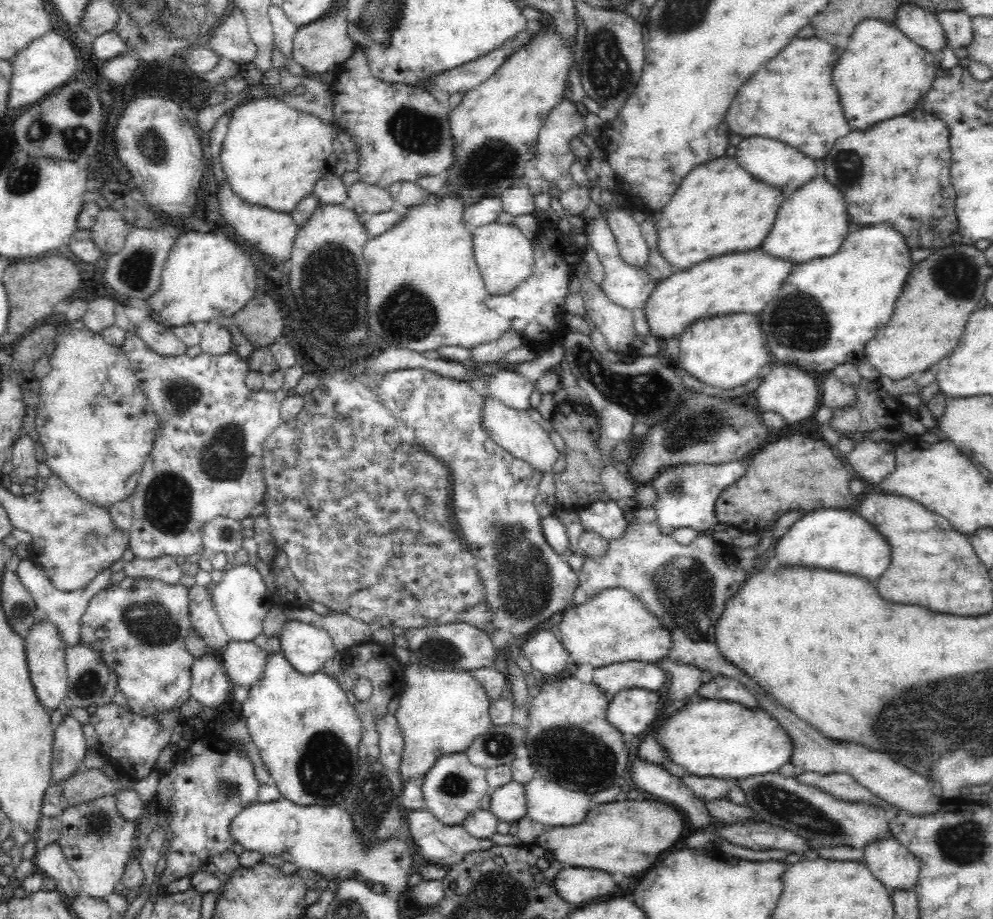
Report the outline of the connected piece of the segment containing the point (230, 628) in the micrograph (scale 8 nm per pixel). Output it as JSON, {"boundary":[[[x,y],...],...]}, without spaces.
{"boundary":[[[247,563],[228,566],[221,582],[209,586],[209,593],[215,612],[231,640],[250,642],[263,633],[263,621],[270,612],[270,606],[266,602],[267,586],[255,566]]]}

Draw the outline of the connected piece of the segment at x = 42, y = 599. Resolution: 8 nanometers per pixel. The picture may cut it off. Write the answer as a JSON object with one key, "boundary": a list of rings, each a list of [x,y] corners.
{"boundary":[[[30,558],[21,560],[15,574],[21,581],[21,584],[31,594],[32,599],[35,601],[35,604],[43,617],[58,627],[64,644],[74,646],[81,642],[80,620],[82,614],[86,611],[89,601],[95,596],[94,594],[98,594],[98,592],[109,586],[111,575],[113,574],[111,568],[112,566],[98,572],[98,575],[85,588],[70,592],[57,590],[46,577],[43,567],[37,563],[33,563],[33,560]]]}

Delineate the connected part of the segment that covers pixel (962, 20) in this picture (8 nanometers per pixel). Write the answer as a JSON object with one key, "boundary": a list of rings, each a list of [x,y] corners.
{"boundary":[[[940,10],[940,12],[934,12],[934,15],[944,29],[947,45],[950,48],[967,47],[972,42],[973,30],[970,15],[967,12],[964,10]]]}

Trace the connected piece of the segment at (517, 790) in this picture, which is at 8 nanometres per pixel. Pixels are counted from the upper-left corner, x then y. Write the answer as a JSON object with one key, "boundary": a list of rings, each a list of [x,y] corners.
{"boundary":[[[513,780],[494,788],[489,803],[491,814],[502,822],[514,825],[527,815],[524,785]]]}

